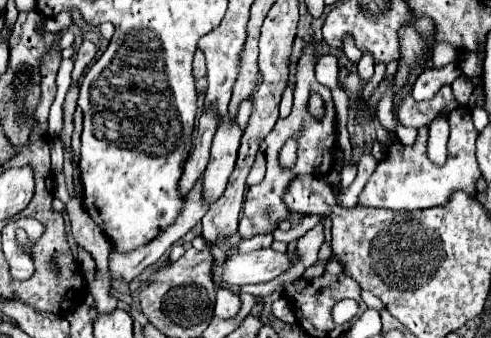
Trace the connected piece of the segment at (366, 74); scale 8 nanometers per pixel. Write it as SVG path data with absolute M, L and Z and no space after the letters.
M367 51L361 55L359 75L361 75L363 79L371 79L371 77L373 77L373 57L371 57Z

